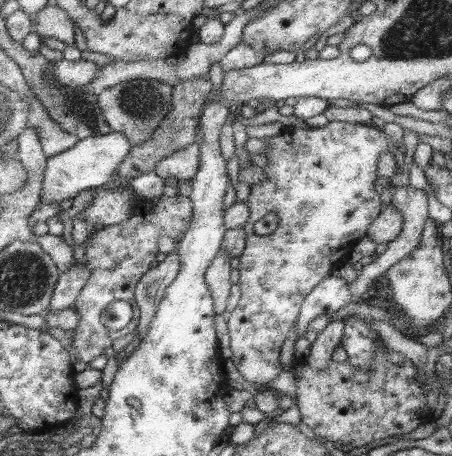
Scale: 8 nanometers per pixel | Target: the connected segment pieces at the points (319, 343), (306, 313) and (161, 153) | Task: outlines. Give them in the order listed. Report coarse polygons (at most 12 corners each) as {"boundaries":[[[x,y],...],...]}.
{"boundaries":[[[329,320],[303,362],[323,368],[339,346],[343,320]],[[329,276],[305,298],[297,336],[313,318],[333,316],[351,300],[343,276]],[[207,80],[173,86],[173,110],[151,144],[131,148],[119,174],[137,178],[199,130]]]}

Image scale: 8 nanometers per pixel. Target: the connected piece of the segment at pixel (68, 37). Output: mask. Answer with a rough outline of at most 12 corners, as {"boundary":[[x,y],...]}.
{"boundary":[[57,6],[43,8],[33,30],[67,46],[75,42],[71,18]]}

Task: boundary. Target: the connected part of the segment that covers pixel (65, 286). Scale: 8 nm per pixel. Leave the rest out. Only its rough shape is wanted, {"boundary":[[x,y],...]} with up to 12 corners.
{"boundary":[[71,264],[55,284],[51,308],[71,308],[91,272]]}

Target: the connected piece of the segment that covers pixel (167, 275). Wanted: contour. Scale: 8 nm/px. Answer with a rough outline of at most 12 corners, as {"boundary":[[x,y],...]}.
{"boundary":[[177,248],[133,290],[139,338],[145,336],[165,288],[179,274]]}

